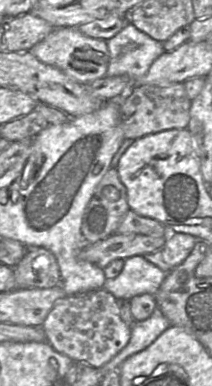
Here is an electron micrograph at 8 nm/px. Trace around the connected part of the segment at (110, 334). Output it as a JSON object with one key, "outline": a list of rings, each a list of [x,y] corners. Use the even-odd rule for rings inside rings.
{"outline":[[[103,288],[65,296],[53,306],[41,327],[57,352],[95,369],[114,358],[131,338],[131,326],[120,317],[116,298]]]}

